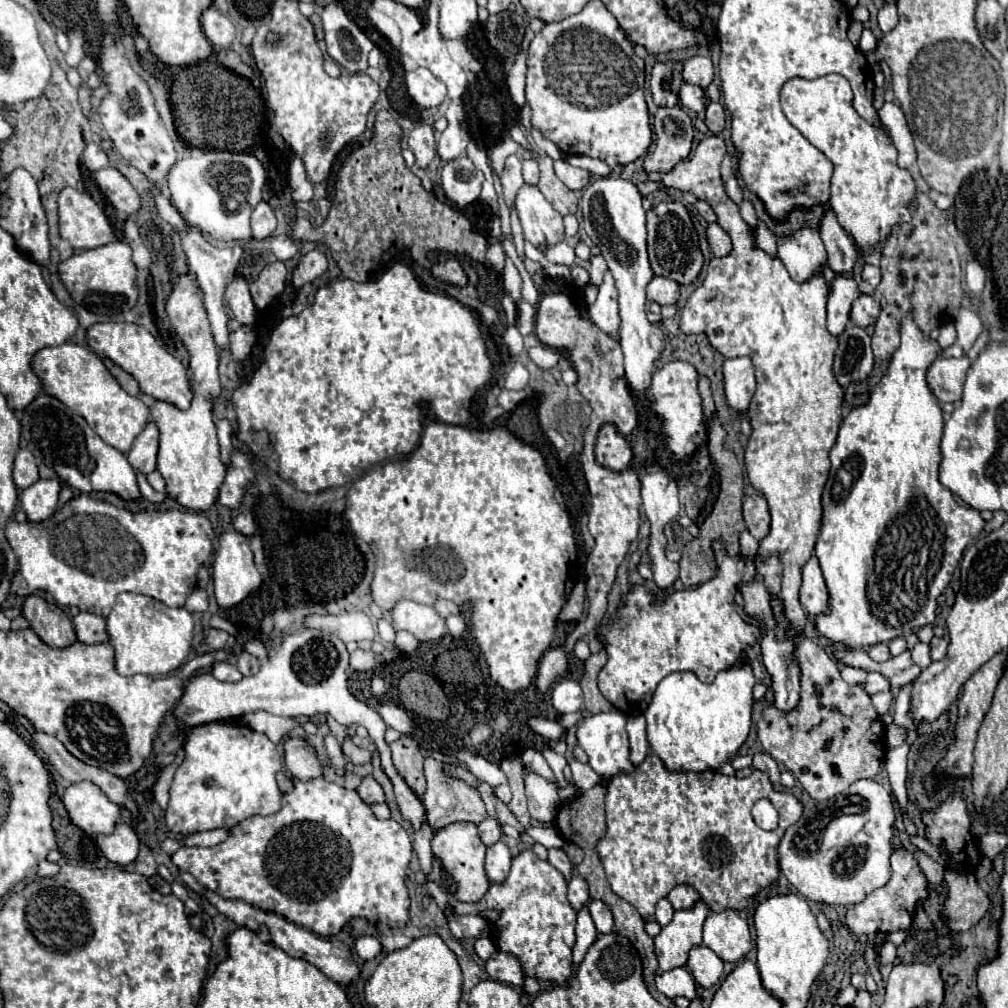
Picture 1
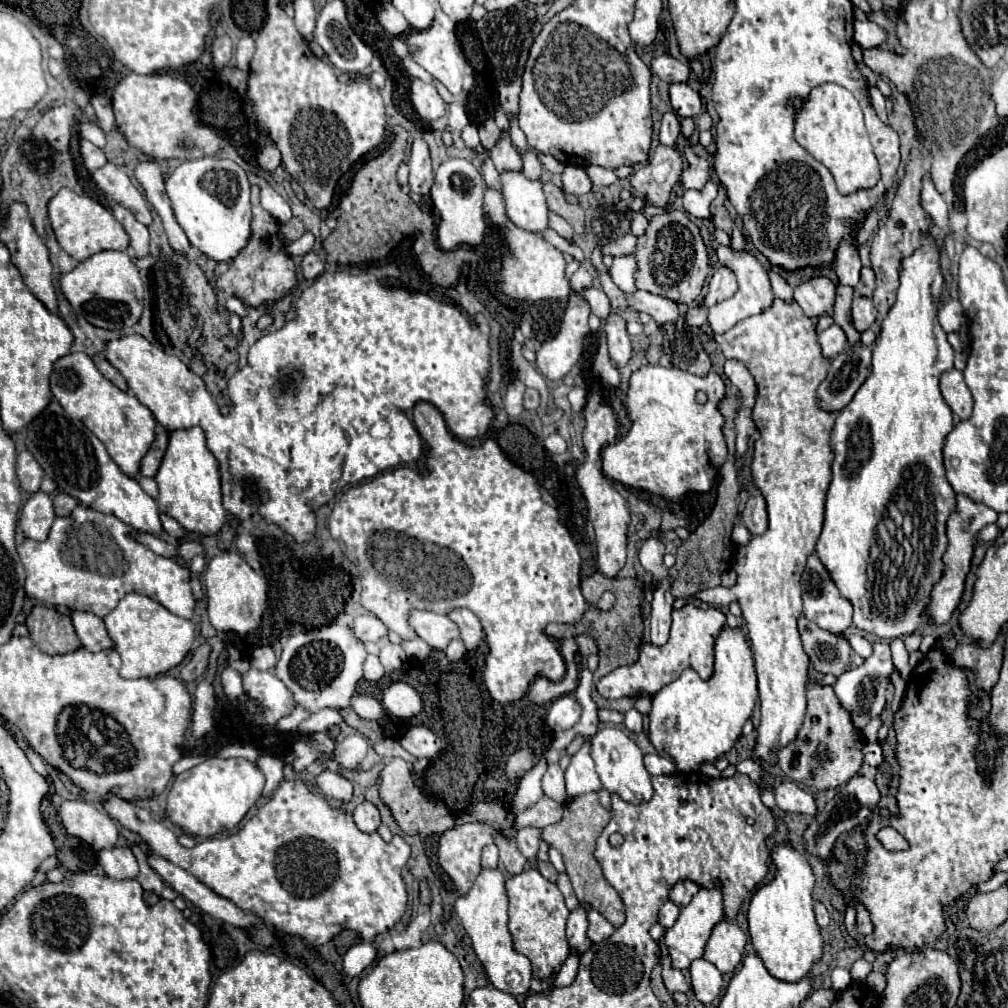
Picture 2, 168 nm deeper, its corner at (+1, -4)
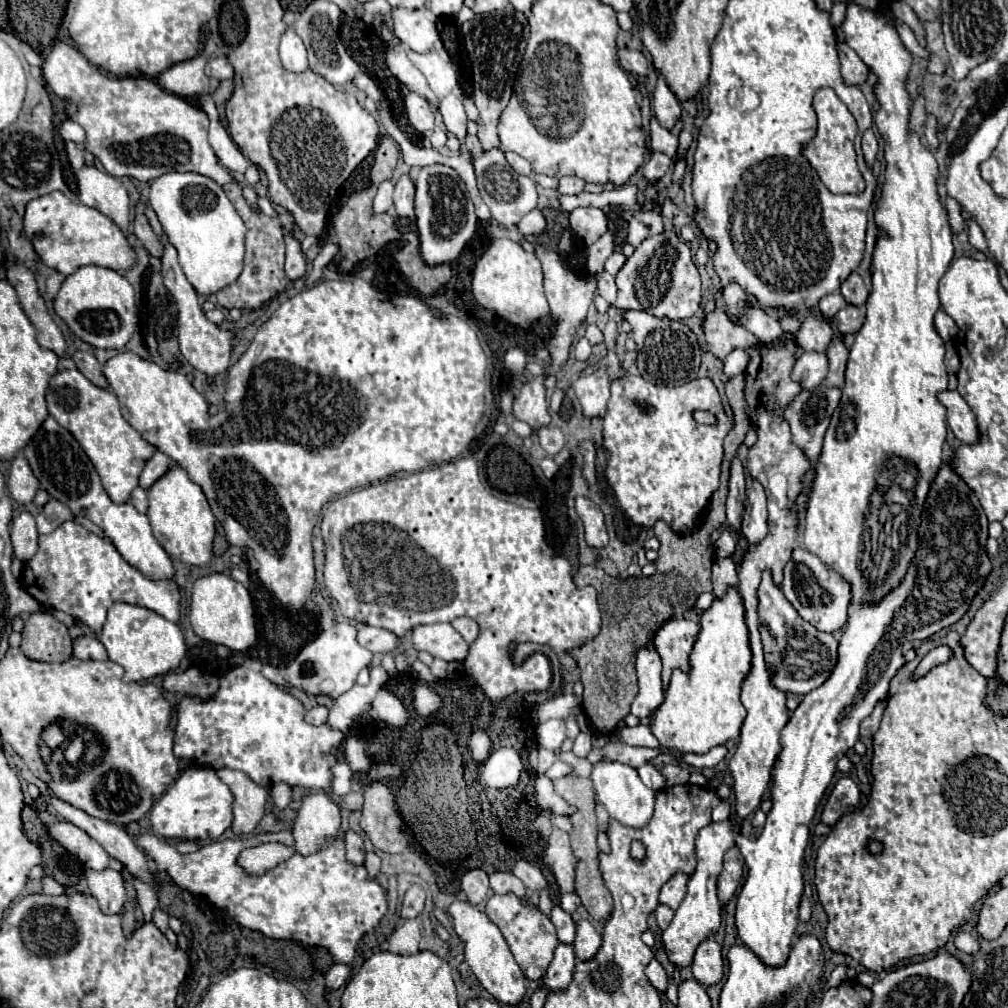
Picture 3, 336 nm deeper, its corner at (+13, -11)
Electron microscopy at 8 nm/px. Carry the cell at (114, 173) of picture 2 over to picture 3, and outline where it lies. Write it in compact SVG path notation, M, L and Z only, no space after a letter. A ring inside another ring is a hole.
M138 202L135 207L134 234L152 257L160 259L162 257L162 243L160 243L158 235L154 233L154 229L150 227L148 218L145 215L145 208L146 204L142 202Z

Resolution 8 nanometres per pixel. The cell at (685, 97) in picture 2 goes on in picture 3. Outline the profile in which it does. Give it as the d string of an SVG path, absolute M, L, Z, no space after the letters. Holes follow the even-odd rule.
M657 73L656 91L654 91L654 97L652 97L652 105L654 105L654 115L658 119L658 123L666 129L672 129L676 125L676 121L680 119L682 115L682 109L680 109L680 101L676 99L676 95L670 91L670 87L666 85L664 77Z

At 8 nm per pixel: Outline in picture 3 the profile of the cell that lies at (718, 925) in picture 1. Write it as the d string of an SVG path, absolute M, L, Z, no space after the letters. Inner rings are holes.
M712 937L702 941L692 961L692 975L702 985L716 985L724 975L722 947Z

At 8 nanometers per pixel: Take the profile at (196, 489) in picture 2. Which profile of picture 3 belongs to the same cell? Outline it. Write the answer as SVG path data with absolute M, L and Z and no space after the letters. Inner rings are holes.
M172 467L148 489L148 519L158 543L172 559L178 559L196 567L210 567L212 539L214 539L214 515L202 489L192 483L182 467Z

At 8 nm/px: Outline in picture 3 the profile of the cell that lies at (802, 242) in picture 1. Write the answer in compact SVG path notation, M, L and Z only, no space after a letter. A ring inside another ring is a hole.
M808 317L802 323L800 333L796 335L796 343L804 351L818 351L818 353L824 353L832 339L834 339L834 331L824 317Z

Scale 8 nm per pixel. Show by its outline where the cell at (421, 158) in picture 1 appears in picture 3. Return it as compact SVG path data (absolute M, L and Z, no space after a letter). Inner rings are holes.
M404 175L396 183L394 191L394 207L400 217L412 217L414 215L414 183Z

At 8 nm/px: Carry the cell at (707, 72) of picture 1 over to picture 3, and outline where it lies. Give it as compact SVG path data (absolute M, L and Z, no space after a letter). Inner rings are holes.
M618 47L618 61L620 61L622 69L626 69L628 73L636 73L636 75L648 73L648 61L640 51L634 51L628 47Z

